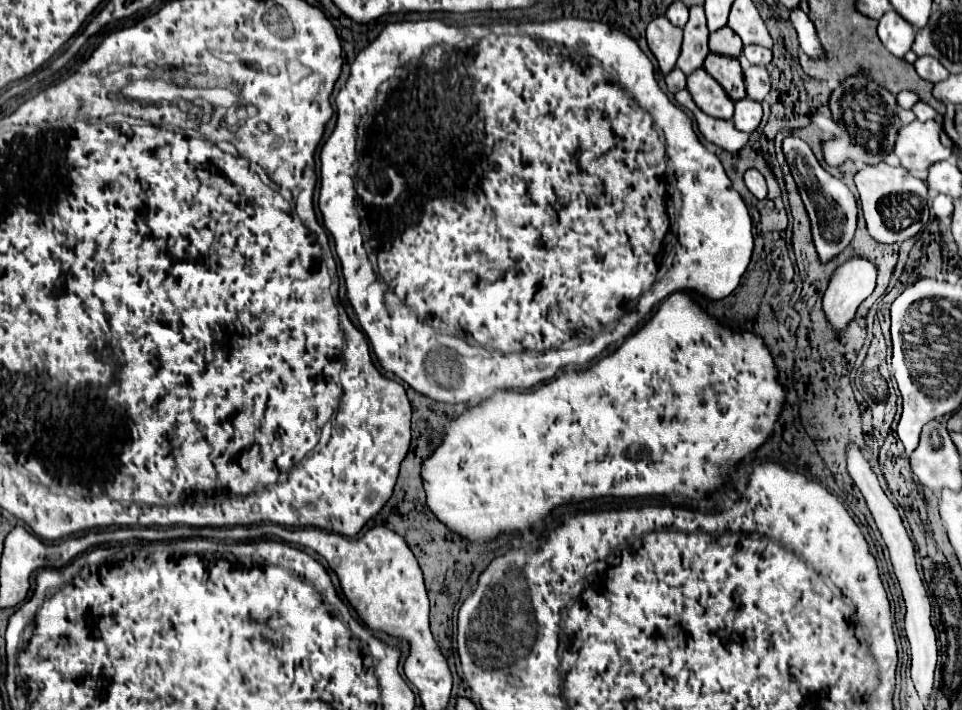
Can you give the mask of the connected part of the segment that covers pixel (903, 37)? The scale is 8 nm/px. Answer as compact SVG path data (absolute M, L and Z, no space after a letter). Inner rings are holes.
M891 9L879 19L879 37L895 57L903 57L915 41L915 29Z

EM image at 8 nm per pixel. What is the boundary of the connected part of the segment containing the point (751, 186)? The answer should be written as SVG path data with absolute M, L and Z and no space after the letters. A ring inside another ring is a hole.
M747 169L747 171L745 171L745 185L747 185L747 189L749 189L757 199L763 199L763 197L767 195L765 179L763 179L763 175L761 175L757 169Z

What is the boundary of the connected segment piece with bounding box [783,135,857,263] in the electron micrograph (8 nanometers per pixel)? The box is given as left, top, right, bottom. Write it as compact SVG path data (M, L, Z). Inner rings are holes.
M787 135L783 139L783 153L789 163L791 175L797 183L797 189L799 189L799 195L807 209L807 215L811 219L811 233L813 233L813 243L815 243L819 261L829 263L833 257L843 253L849 247L851 239L855 237L857 199L843 181L835 179L819 165L819 161L815 159L809 145L803 139L799 139L797 135Z

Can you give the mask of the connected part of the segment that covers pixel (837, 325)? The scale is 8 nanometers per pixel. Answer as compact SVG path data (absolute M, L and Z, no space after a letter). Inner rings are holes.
M853 257L843 263L831 277L829 287L823 295L823 309L833 329L839 333L855 317L857 307L875 289L875 265L867 259Z

